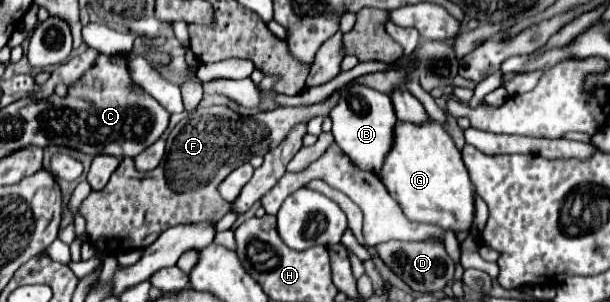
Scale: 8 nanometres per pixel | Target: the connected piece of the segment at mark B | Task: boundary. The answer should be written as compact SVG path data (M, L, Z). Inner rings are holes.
M353 84L341 92L341 100L329 112L333 122L333 136L337 146L357 164L361 170L369 170L379 174L383 160L393 144L393 128L397 124L397 116L391 104L391 98L383 92L377 92L363 84Z

